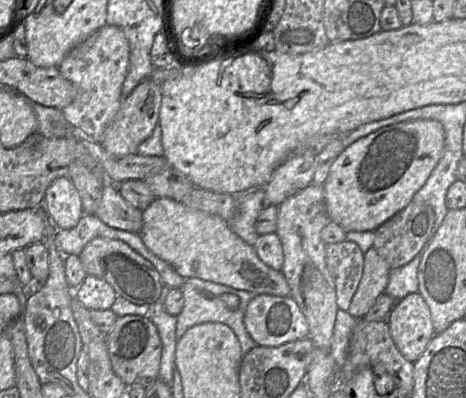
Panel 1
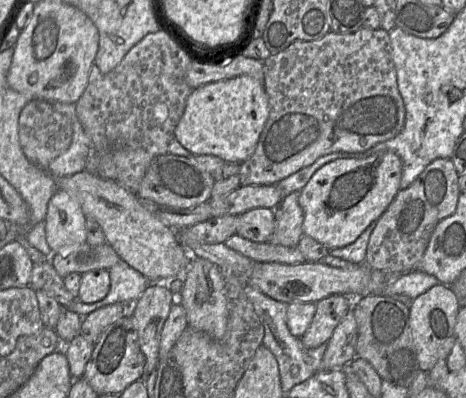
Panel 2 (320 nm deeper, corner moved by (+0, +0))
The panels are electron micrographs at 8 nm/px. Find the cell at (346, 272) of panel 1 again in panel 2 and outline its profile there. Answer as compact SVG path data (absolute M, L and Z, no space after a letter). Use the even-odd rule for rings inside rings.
M234 234L224 244L231 250L250 258L254 262L269 262L282 264L299 264L305 258L298 246L286 247L270 242L252 242Z

